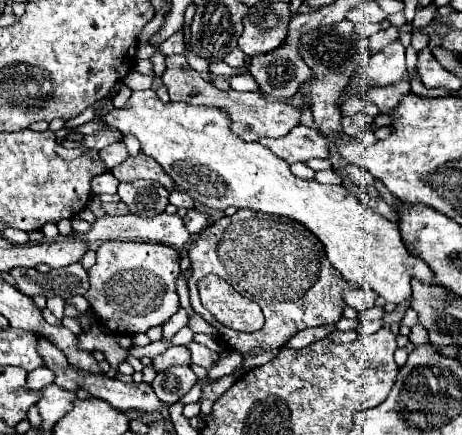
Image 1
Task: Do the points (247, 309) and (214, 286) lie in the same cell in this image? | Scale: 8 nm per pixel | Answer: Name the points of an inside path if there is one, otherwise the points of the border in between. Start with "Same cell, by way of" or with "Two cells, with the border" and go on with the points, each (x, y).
Same cell, by way of (229, 299)

